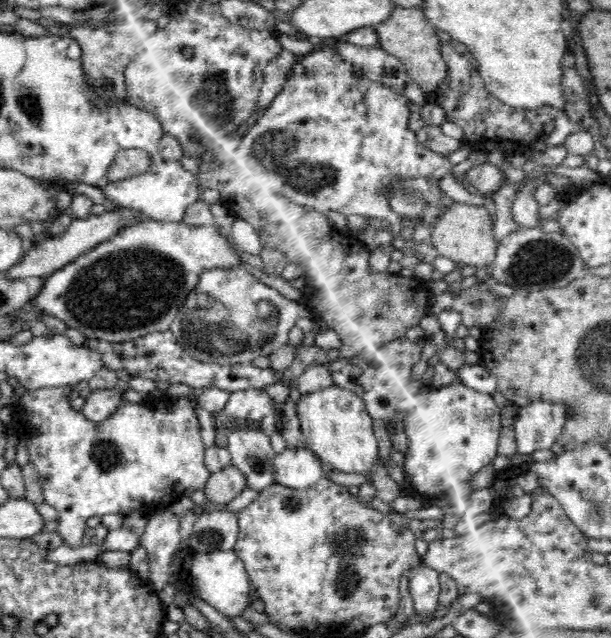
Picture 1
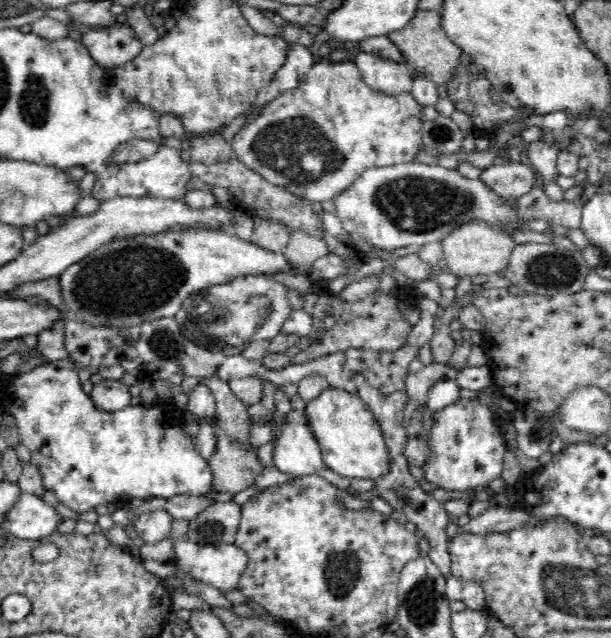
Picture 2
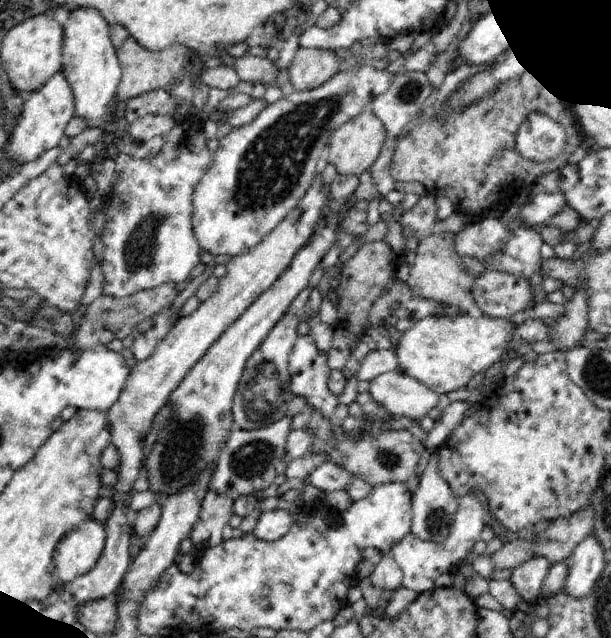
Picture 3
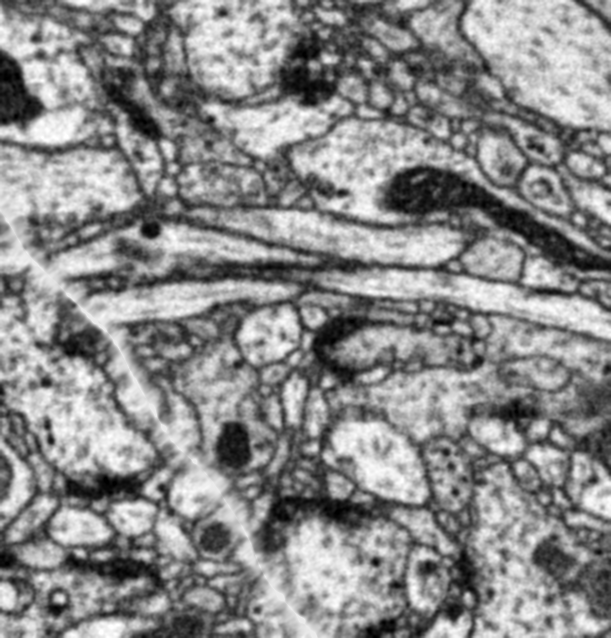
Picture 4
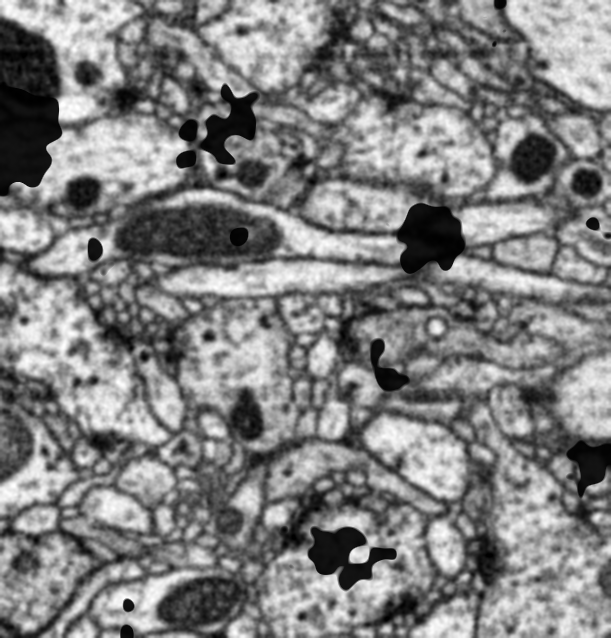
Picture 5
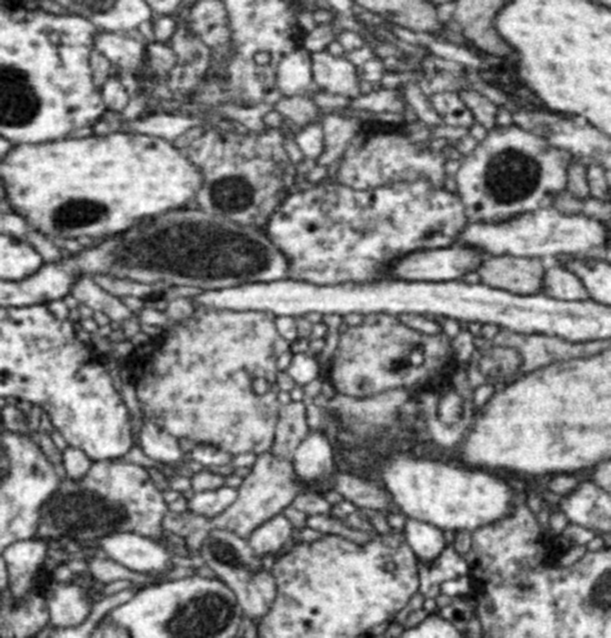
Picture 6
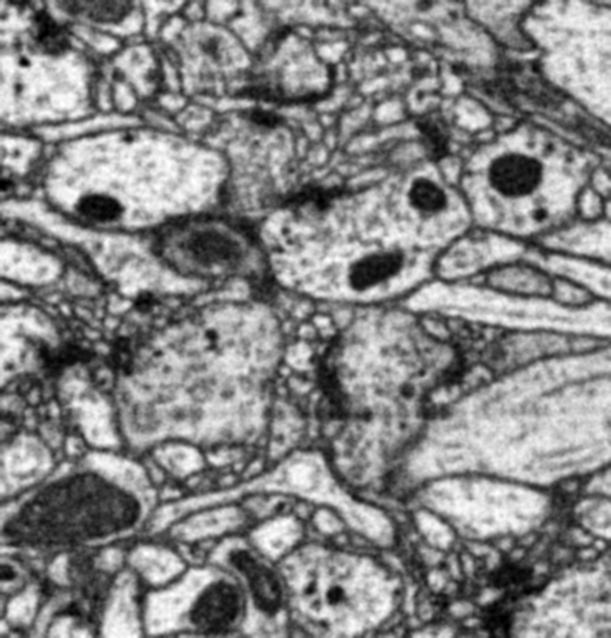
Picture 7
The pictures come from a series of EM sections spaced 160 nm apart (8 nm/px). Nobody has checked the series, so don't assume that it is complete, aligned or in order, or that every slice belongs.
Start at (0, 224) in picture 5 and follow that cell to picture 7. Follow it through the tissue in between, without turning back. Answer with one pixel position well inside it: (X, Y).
(17, 261)

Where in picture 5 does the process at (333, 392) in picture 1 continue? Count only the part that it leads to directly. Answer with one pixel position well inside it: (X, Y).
(428, 454)

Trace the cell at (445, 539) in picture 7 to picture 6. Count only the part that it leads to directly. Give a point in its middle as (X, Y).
(427, 541)

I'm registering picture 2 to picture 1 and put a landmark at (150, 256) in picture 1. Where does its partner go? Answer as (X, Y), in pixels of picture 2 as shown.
(147, 251)

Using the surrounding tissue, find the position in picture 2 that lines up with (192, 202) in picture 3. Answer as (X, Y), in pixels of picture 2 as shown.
(347, 152)

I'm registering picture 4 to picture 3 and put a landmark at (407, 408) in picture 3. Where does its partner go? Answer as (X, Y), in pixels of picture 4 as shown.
(288, 442)

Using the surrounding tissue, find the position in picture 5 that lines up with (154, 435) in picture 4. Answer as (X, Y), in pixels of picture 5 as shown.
(167, 410)

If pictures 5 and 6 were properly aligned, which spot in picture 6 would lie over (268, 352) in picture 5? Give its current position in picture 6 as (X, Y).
(249, 373)

